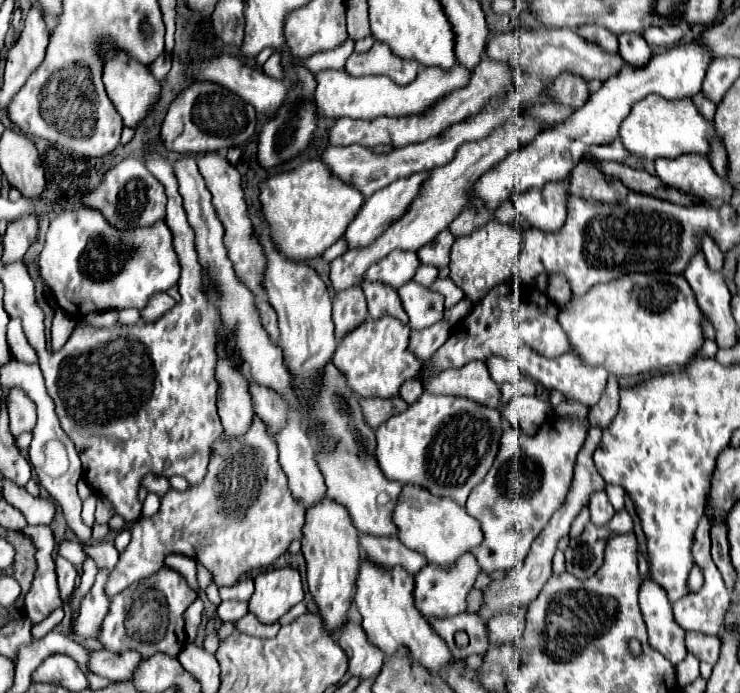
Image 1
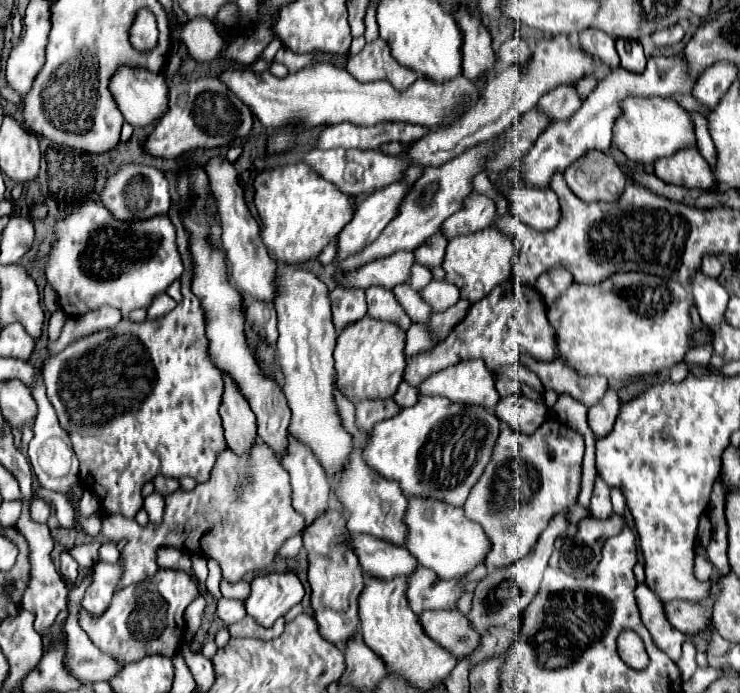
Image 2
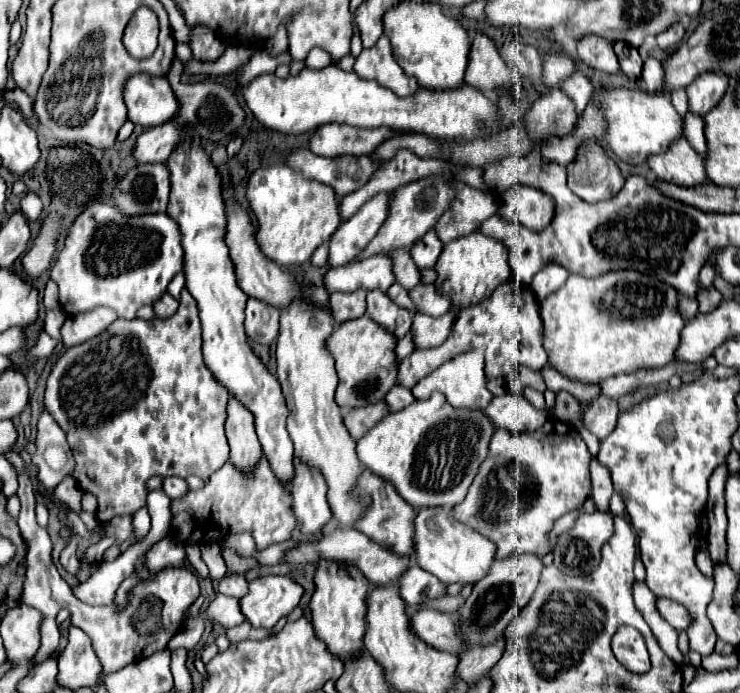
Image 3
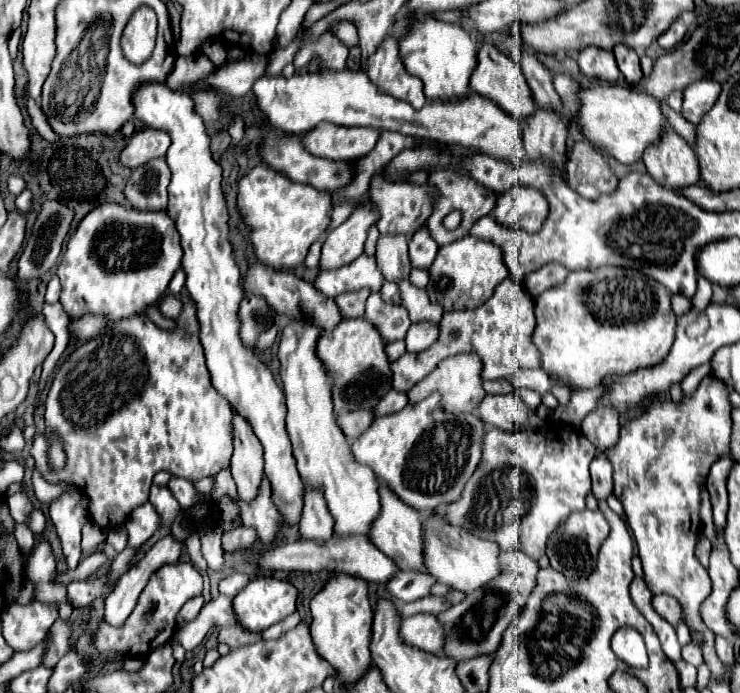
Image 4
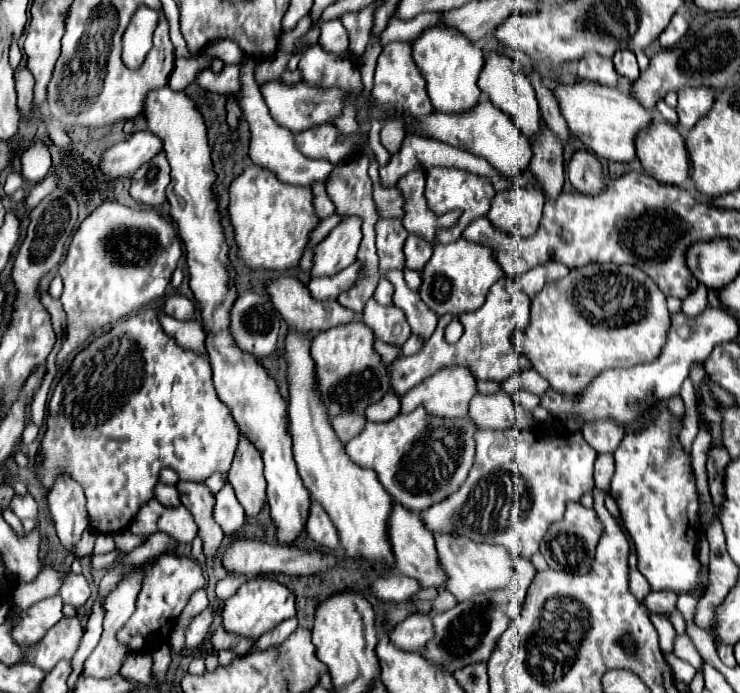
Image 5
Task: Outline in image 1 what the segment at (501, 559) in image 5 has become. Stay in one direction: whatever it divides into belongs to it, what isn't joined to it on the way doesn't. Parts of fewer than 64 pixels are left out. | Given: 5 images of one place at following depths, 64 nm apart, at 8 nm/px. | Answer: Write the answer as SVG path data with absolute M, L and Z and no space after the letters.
M414 484L402 486L398 502L392 510L392 522L398 528L400 542L406 544L410 550L424 554L428 562L436 566L456 562L460 554L468 552L470 548L482 542L480 524L472 516L468 516L462 506L452 502L452 498L434 496L426 488L414 486Z

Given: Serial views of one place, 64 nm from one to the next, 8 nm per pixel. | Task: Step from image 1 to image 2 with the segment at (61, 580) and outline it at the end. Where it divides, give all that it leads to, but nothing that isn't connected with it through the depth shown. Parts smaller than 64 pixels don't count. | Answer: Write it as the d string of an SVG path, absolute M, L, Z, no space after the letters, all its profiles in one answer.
M62 552L62 556L60 556L60 574L62 574L62 578L64 578L68 584L74 584L76 578L78 578L78 564L76 564L76 560L74 560L70 554L66 554L66 552Z

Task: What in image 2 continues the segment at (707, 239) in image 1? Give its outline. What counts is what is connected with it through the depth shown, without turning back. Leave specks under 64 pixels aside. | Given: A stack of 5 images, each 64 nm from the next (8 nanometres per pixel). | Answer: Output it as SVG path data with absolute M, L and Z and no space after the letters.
M706 254L702 258L702 268L704 268L704 274L708 274L708 276L720 276L722 262L720 262L720 258L716 254Z

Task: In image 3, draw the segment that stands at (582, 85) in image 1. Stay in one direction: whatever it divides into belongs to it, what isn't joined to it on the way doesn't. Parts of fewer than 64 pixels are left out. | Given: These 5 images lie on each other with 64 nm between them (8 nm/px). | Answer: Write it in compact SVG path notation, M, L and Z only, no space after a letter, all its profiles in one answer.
M550 90L546 96L538 98L532 104L532 110L524 114L528 134L536 136L536 140L544 140L548 136L564 136L576 124L576 106L572 98L564 94L564 90Z

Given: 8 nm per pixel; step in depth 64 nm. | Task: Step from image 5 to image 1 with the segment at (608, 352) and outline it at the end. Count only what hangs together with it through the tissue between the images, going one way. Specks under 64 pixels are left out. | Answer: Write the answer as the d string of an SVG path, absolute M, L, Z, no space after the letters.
M646 272L646 274L626 274L608 284L596 284L588 294L580 298L572 298L562 306L560 326L564 326L570 342L574 344L574 352L580 354L588 364L602 364L608 372L622 376L634 376L638 372L650 370L670 370L680 364L686 364L702 344L706 342L706 334L702 324L708 322L706 314L698 306L696 294L682 274L668 272Z

